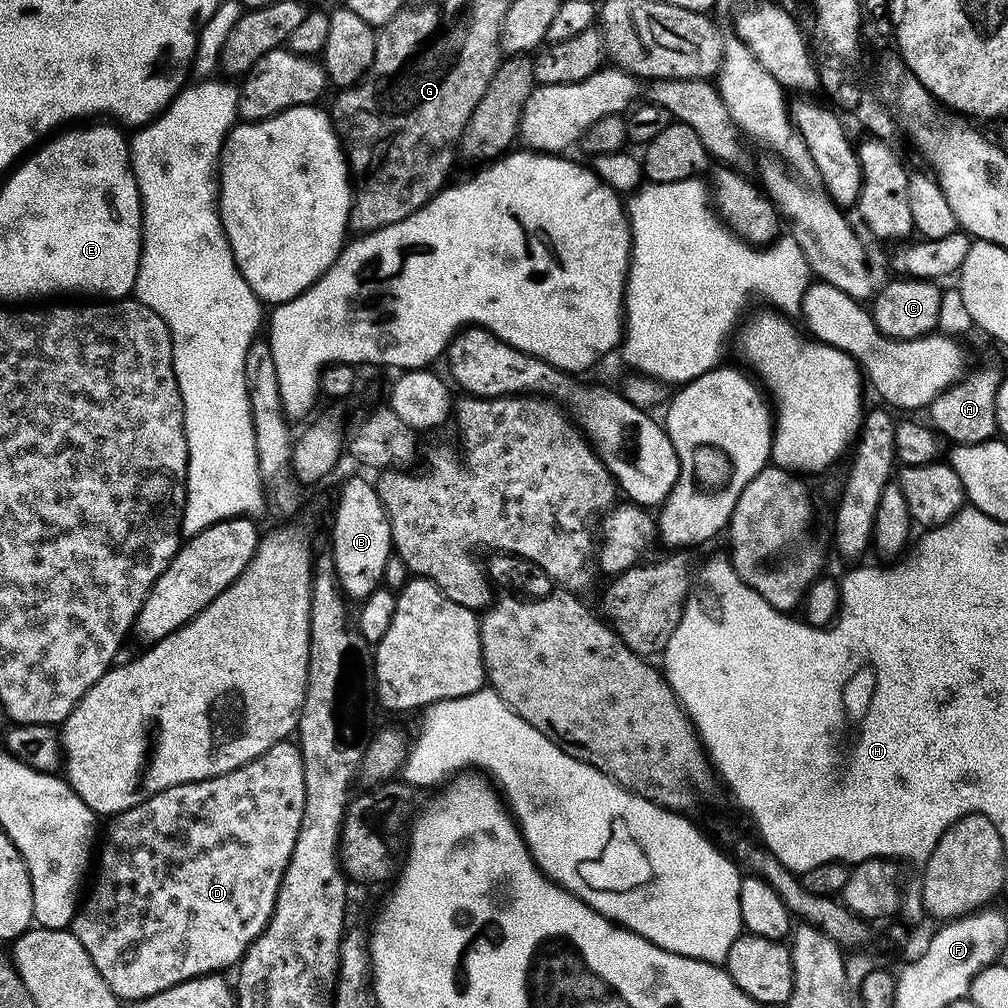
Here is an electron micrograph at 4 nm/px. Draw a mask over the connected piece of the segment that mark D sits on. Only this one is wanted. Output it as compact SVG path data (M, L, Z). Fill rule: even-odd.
M287 739L279 740L274 746L270 746L270 750L266 750L266 754L238 766L238 770L230 770L226 774L218 774L214 778L206 778L198 782L170 786L130 810L117 812L107 821L108 833L104 836L104 845L101 848L99 845L98 859L94 864L96 881L93 882L89 892L87 889L82 903L77 907L70 931L78 938L78 942L82 942L82 946L86 946L86 954L90 954L90 962L94 962L98 974L102 974L106 986L110 986L117 1001L145 1000L154 994L162 994L162 990L170 990L170 986L178 986L182 982L193 980L195 976L220 974L225 971L223 968L231 969L239 965L244 951L252 945L254 938L258 938L258 934L262 934L268 919L272 917L282 874L294 854L294 842L298 842L303 809L302 758L299 747L291 739Z

